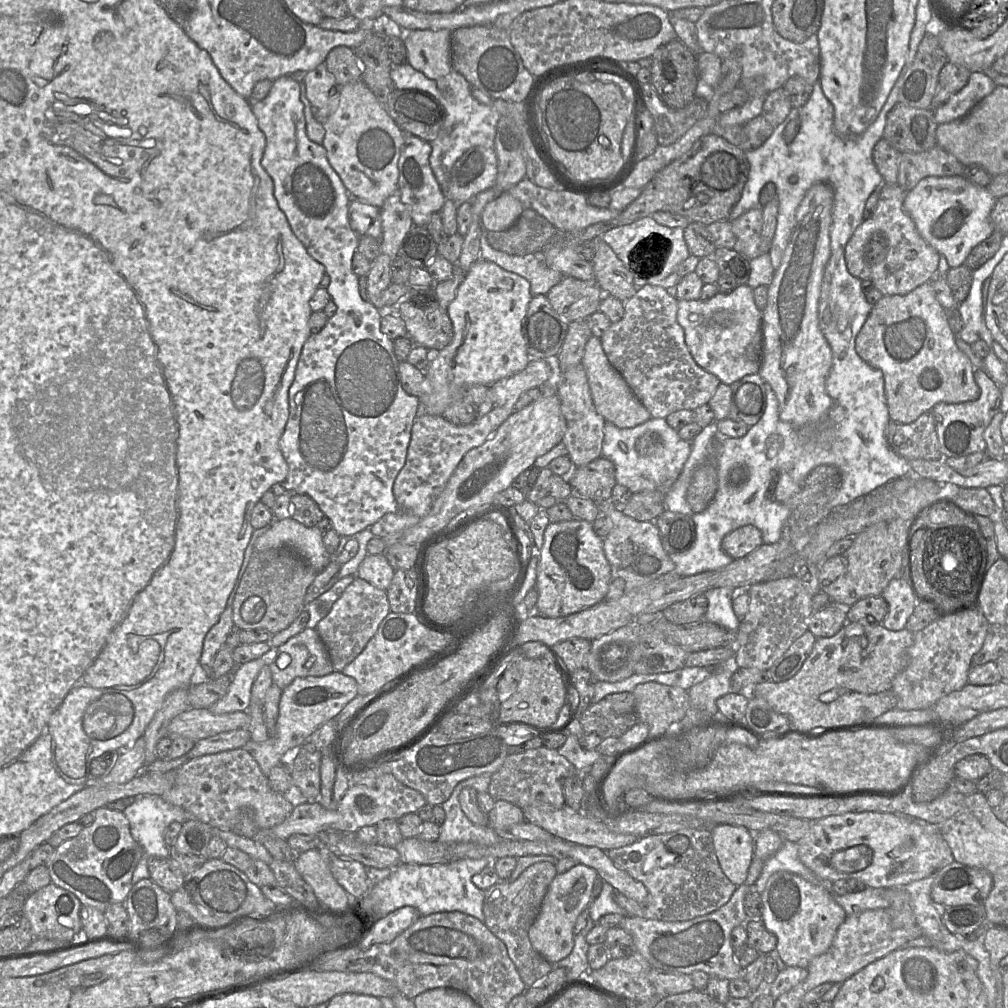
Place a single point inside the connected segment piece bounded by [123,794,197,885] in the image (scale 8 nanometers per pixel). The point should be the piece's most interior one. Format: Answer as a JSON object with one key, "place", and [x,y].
{"place":[149,815]}

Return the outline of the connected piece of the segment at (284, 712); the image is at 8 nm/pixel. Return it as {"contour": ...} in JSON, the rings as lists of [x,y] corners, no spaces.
{"contour":[[[333,671],[325,676],[298,677],[282,689],[276,734],[264,742],[249,740],[243,747],[249,751],[268,777],[271,769],[282,764],[282,756],[296,746],[300,746],[321,725],[333,720],[341,710],[358,695],[354,678]]]}

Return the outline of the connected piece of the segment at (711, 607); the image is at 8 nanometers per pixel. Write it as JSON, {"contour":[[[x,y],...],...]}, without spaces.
{"contour":[[[719,587],[706,591],[708,608],[705,620],[737,633],[741,619],[735,614],[732,601],[741,592],[745,592],[746,588]]]}

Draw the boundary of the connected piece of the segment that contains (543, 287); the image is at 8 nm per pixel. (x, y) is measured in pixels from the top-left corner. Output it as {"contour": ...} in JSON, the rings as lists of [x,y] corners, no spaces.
{"contour":[[[484,229],[481,237],[480,258],[494,262],[501,268],[527,279],[532,297],[547,295],[550,289],[564,277],[561,272],[549,267],[542,256],[537,254],[511,255],[495,250],[488,244]]]}

